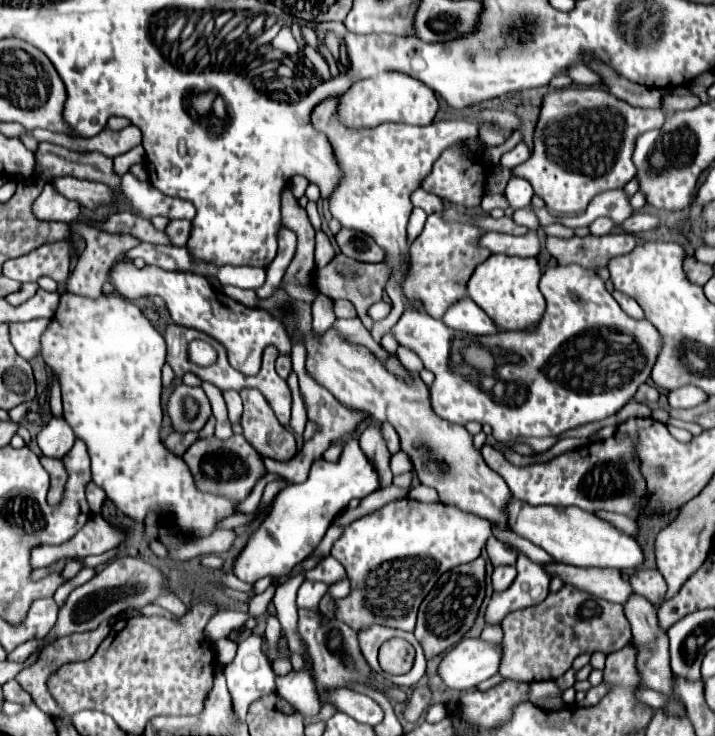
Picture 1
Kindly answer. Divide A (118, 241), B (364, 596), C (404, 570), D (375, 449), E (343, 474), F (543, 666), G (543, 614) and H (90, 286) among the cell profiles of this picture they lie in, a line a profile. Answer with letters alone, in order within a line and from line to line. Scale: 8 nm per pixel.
A H
B C
D
E
F G

